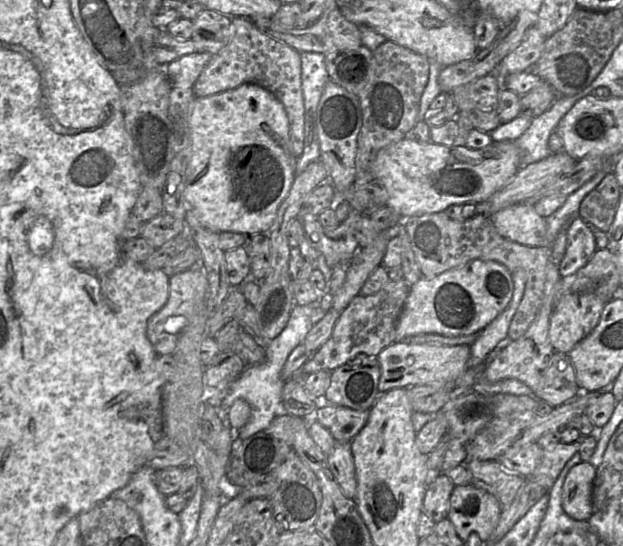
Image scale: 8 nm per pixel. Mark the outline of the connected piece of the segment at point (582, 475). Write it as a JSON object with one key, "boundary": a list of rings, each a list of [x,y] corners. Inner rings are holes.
{"boundary":[[[589,462],[573,467],[563,484],[562,507],[571,518],[588,521],[593,513],[593,486],[597,468]]]}

